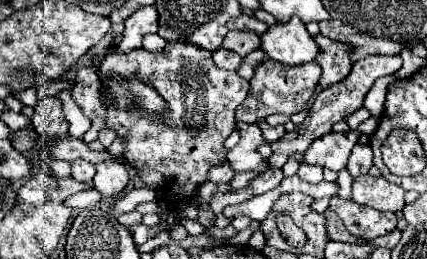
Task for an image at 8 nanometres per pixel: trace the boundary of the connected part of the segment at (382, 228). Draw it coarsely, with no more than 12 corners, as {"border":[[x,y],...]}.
{"border":[[341,197],[329,209],[353,237],[375,239],[397,225],[393,213]]}

